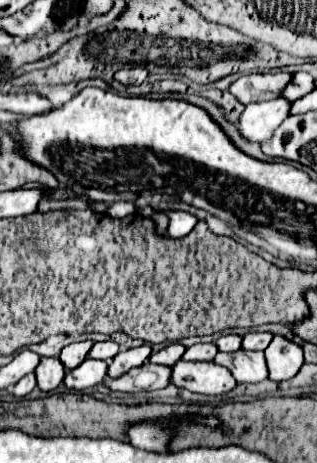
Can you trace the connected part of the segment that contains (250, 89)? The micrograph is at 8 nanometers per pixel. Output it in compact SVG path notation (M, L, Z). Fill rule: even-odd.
M270 72L270 74L246 74L238 78L228 90L242 102L262 102L272 100L282 94L282 88L290 84L290 72Z

